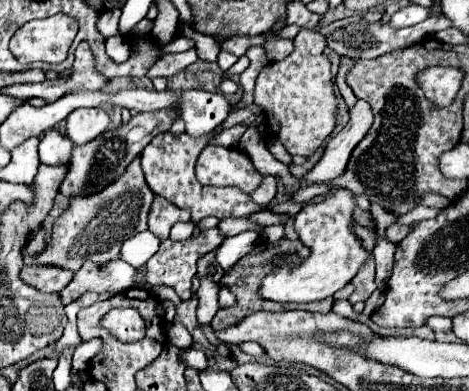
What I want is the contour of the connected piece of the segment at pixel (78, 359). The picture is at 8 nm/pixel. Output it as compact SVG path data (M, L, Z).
M95 339L95 341L85 341L83 345L79 345L79 347L73 351L73 357L71 357L73 371L83 371L83 369L87 369L89 359L95 357L95 353L99 353L101 347L103 347L103 341L99 341L99 339Z

